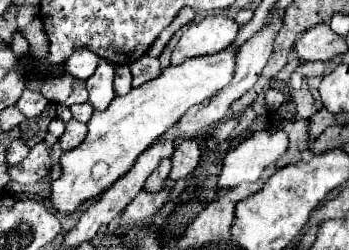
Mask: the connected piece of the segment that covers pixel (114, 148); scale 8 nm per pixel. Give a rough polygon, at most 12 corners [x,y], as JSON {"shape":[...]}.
{"shape":[[237,50],[191,58],[95,110],[59,158],[69,216],[231,82]]}

